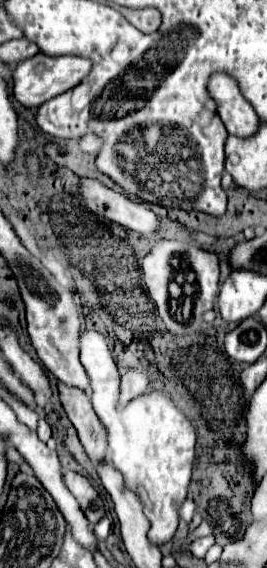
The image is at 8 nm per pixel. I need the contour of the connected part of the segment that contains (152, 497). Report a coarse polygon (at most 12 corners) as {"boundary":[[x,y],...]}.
{"boundary":[[105,337],[81,365],[109,459],[167,543],[189,495],[197,435],[163,389],[119,407]]}

